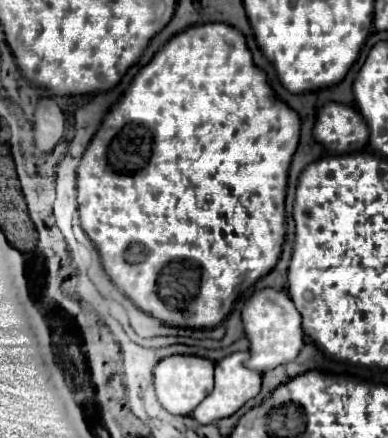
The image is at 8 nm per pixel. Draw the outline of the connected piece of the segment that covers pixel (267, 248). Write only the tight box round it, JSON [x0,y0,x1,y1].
[54,22,300,328]

